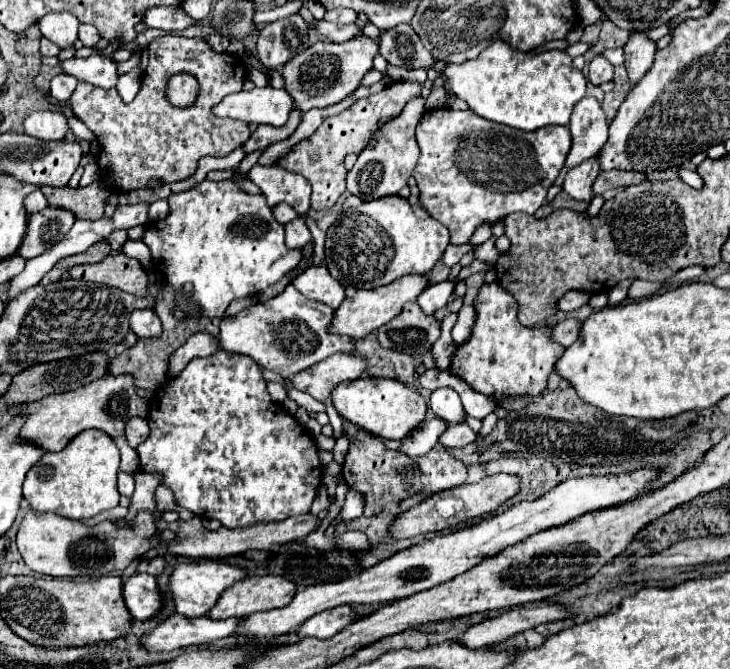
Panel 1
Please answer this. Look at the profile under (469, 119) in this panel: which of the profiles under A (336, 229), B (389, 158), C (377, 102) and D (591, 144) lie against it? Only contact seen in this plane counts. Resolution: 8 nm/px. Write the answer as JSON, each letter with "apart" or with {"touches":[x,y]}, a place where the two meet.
{"A":{"touches":[435,219]},"B":{"touches":[417,142]},"C":"apart","D":{"touches":[570,145]}}

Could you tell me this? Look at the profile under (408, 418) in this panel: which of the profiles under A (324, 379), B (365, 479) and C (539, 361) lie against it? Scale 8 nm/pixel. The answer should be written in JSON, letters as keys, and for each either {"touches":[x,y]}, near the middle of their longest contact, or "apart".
{"A":{"touches":[344,381]},"B":{"touches":[362,429]},"C":"apart"}

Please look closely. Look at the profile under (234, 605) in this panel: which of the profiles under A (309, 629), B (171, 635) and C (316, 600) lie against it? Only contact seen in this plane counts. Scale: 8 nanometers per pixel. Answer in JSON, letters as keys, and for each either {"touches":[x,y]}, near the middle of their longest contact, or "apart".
{"A":"apart","B":{"touches":[222,619]},"C":{"touches":[273,608]}}

